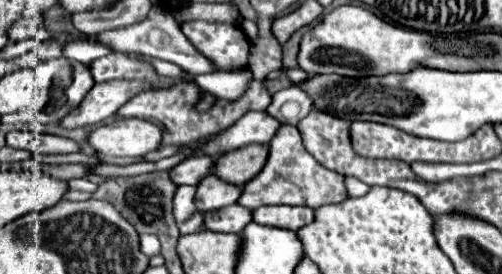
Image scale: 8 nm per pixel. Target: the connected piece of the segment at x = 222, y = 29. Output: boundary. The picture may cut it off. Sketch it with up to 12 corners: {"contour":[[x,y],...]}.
{"contour":[[187,21],[185,37],[217,71],[247,67],[239,25]]}

